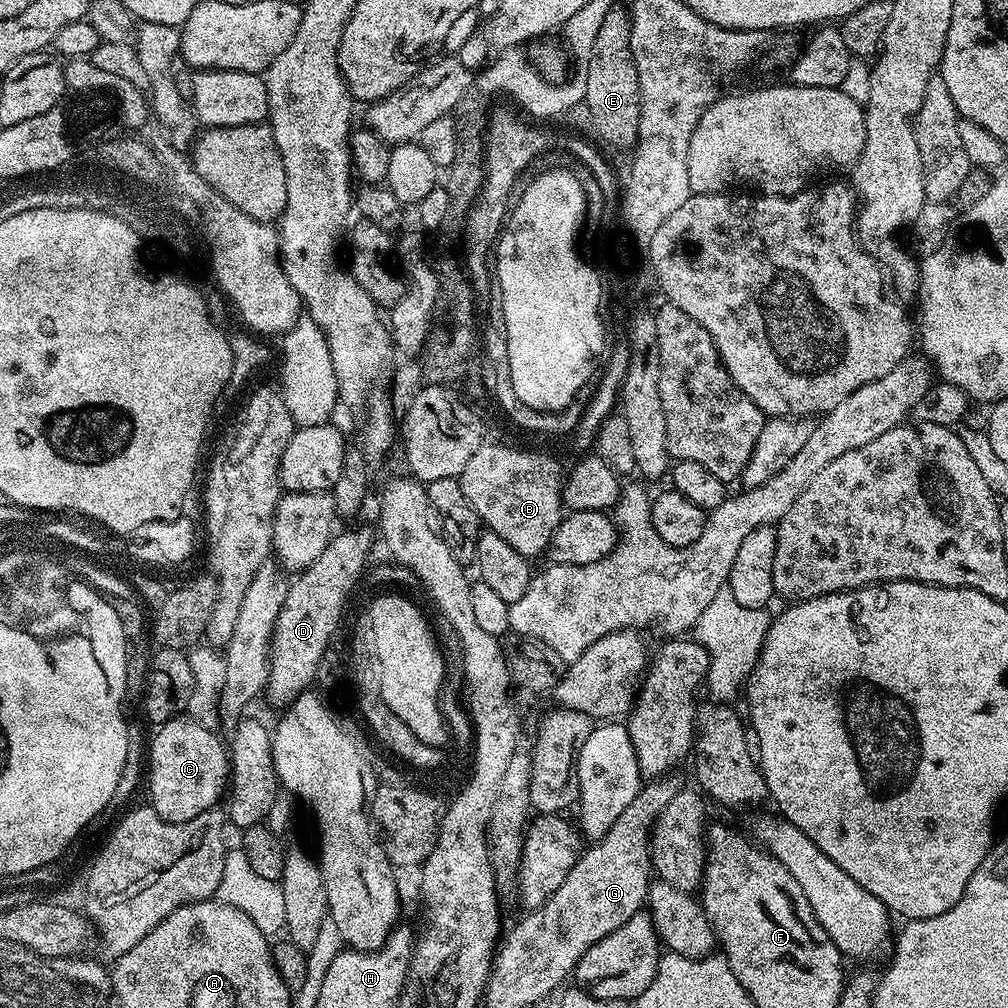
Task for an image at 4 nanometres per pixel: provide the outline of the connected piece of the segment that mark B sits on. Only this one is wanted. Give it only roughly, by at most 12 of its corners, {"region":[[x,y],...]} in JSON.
{"region":[[483,449],[458,477],[487,531],[543,557],[566,509],[544,452]]}

